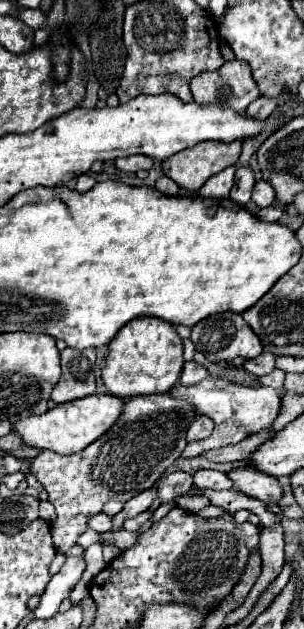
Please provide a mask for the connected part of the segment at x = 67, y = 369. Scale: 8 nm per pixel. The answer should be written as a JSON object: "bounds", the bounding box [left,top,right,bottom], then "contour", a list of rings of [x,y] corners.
{"bounds":[51,348,95,404],"contour":[[[65,348],[61,352],[61,380],[51,392],[51,400],[55,404],[71,402],[77,398],[85,398],[89,394],[95,394],[95,350],[73,350]]]}

